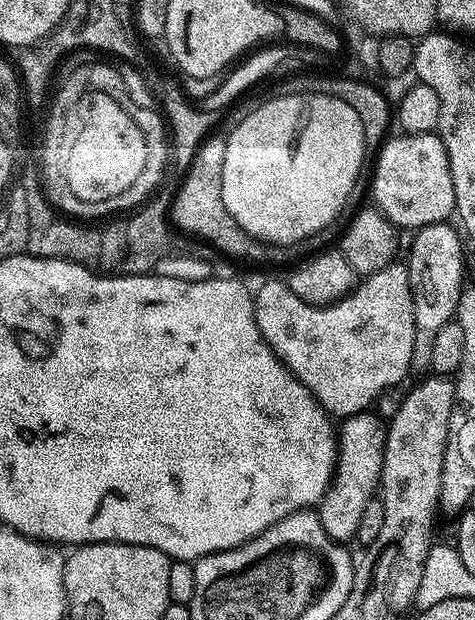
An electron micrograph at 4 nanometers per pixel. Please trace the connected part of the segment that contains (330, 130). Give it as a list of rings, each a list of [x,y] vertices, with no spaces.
[[[281,92],[277,98],[272,98],[269,102],[264,102],[261,106],[254,107],[253,110],[250,111],[249,114],[229,132],[229,134],[226,134],[226,141],[224,144],[226,146],[226,165],[224,165],[225,183],[223,188],[225,190],[226,212],[230,212],[230,216],[234,216],[236,223],[238,223],[239,226],[241,226],[250,236],[260,238],[263,242],[269,243],[273,246],[294,246],[297,244],[304,244],[311,240],[315,234],[321,234],[322,231],[329,229],[329,227],[333,225],[331,222],[334,221],[340,213],[345,213],[350,192],[356,189],[356,182],[362,176],[363,170],[360,169],[363,168],[364,161],[366,161],[366,155],[364,153],[364,137],[362,136],[362,120],[358,120],[358,115],[355,114],[354,108],[350,108],[350,104],[345,104],[343,100],[338,100],[329,94],[290,94],[287,92]]]

